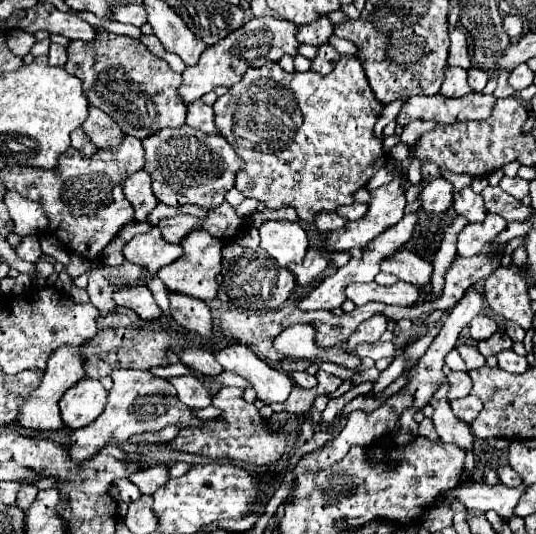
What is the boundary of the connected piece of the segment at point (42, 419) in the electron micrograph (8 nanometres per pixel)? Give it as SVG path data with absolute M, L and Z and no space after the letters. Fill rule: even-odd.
M79 344L77 348L61 346L61 348L53 350L53 356L49 356L49 360L47 360L47 370L43 374L41 386L19 408L17 422L21 426L35 428L35 430L59 430L63 426L61 414L57 408L57 400L61 400L63 392L69 390L73 384L77 384L77 380L81 380L85 376L85 354L83 354L83 350L85 350L85 344Z

